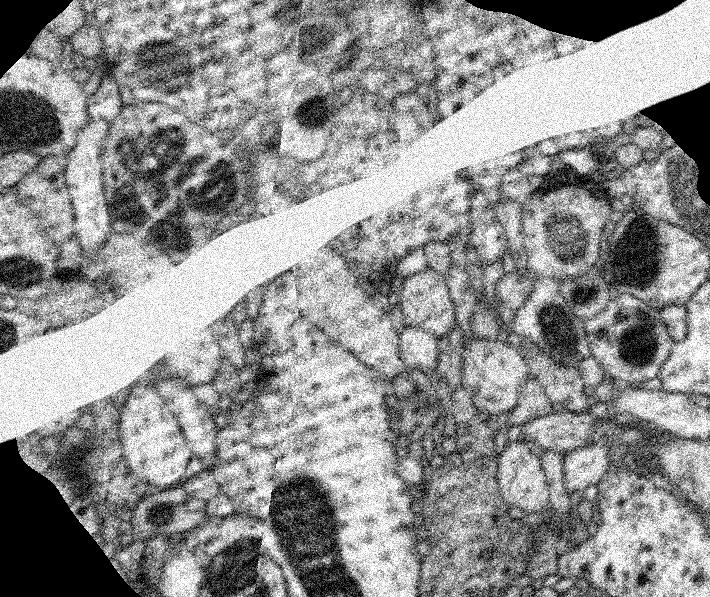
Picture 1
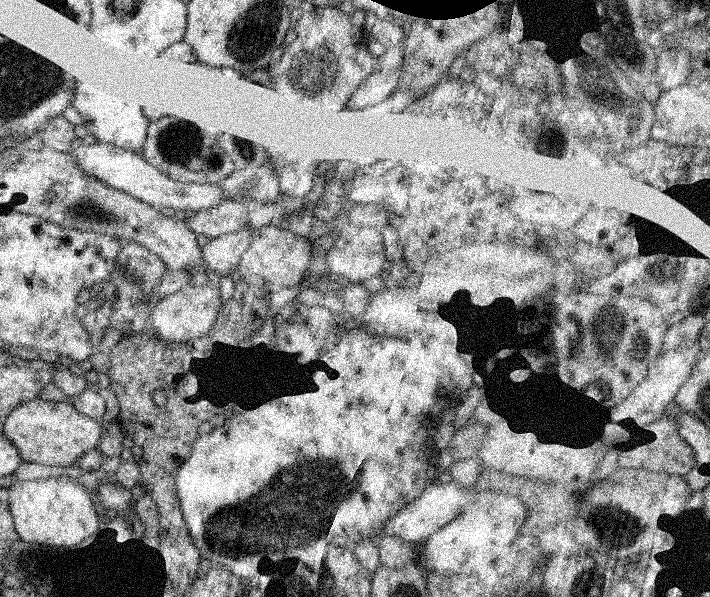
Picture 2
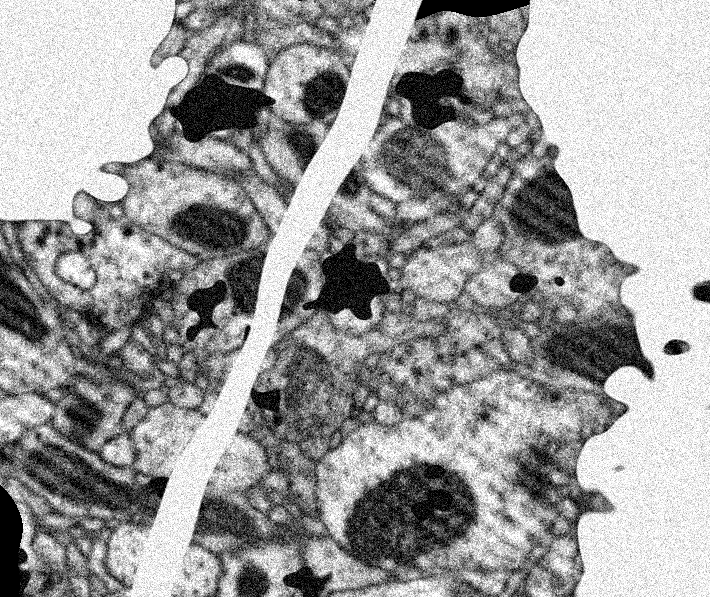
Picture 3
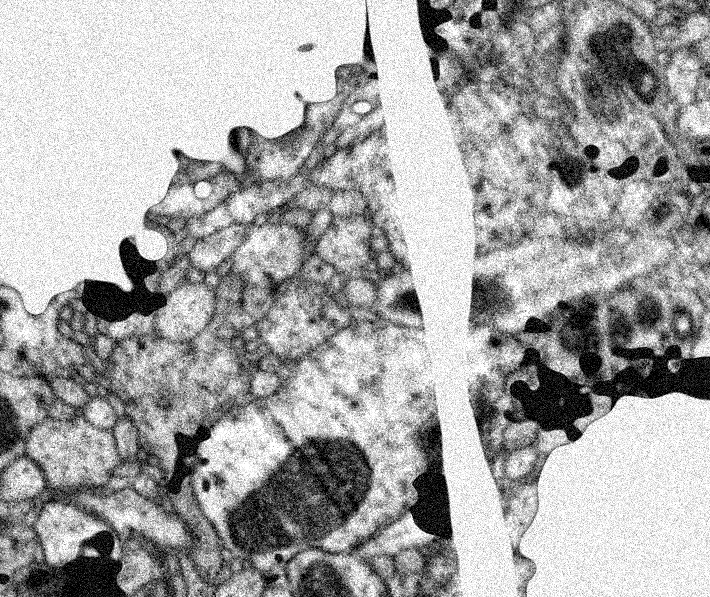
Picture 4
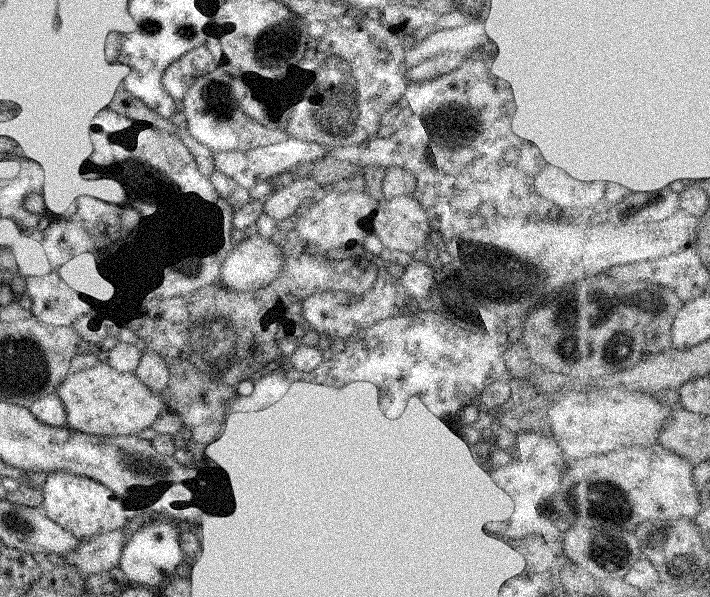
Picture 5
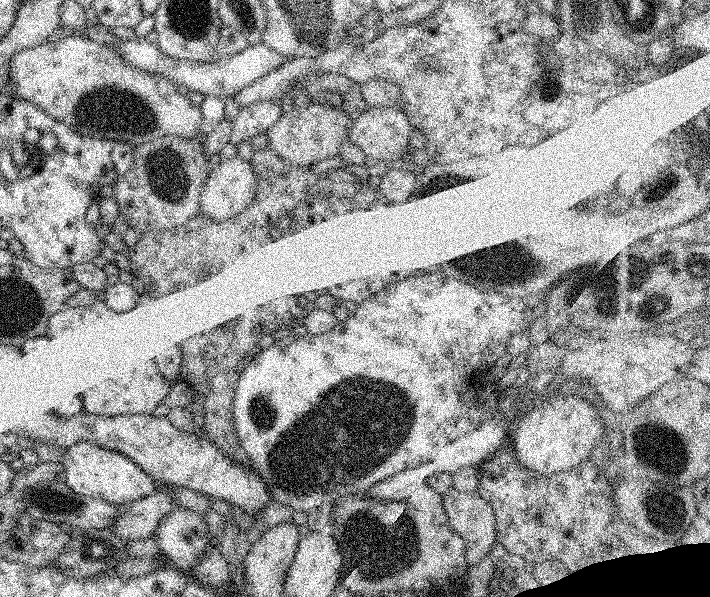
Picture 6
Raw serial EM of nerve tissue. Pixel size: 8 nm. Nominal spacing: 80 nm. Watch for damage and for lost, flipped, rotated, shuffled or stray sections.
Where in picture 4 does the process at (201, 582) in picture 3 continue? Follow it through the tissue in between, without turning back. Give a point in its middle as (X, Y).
(72, 539)

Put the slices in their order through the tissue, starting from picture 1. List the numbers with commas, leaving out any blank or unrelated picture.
1, 2, 4, 6, 5, 3

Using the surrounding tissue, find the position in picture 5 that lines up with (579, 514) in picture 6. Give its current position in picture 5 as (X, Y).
(531, 581)

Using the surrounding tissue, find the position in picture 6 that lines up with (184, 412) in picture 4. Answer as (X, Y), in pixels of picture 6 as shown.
(231, 339)

